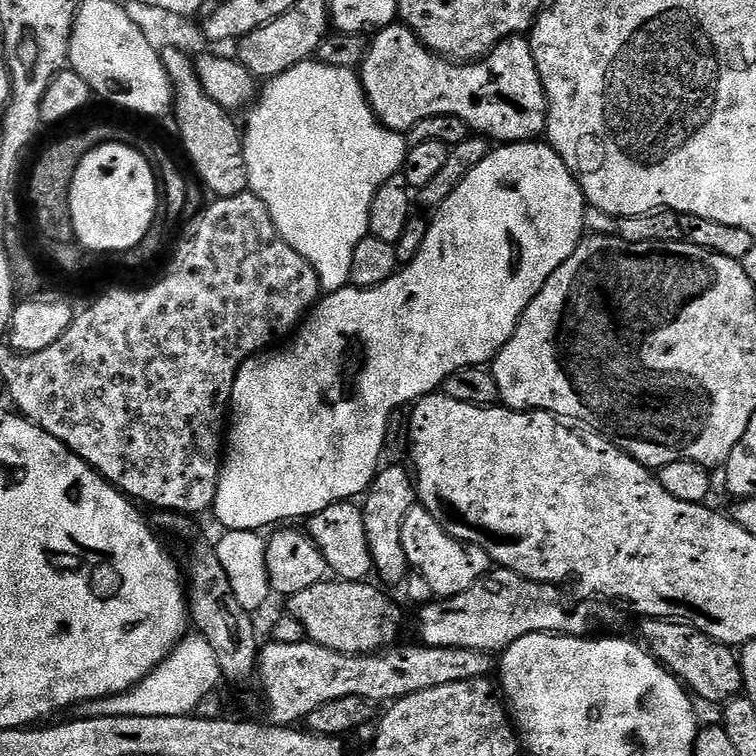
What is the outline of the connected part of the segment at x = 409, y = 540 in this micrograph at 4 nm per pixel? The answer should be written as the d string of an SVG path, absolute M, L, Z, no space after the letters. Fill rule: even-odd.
M413 504L406 514L406 522L402 522L402 550L406 550L409 565L430 582L436 598L451 598L470 590L470 586L480 581L489 571L490 556L487 551L479 552L476 546L469 546L463 539L455 540L440 524L443 523L423 504Z

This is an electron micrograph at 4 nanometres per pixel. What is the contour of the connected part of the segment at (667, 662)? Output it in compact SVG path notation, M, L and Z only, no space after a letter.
M644 618L639 622L647 651L682 681L697 699L700 697L718 706L735 699L743 691L744 675L739 657L729 645L718 643L687 621Z

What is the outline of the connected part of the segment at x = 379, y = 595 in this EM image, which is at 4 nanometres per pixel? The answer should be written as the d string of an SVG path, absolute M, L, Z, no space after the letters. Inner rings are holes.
M325 578L322 583L310 586L310 590L302 590L299 594L287 597L286 604L287 615L302 622L304 635L311 643L326 646L335 652L347 656L371 656L391 649L397 643L396 635L400 632L400 608L386 593L379 592L372 582L359 580L337 582L335 579Z

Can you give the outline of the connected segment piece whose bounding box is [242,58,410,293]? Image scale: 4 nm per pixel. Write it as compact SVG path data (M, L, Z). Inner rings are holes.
M313 58L304 61L302 64L296 64L290 70L286 70L281 76L273 76L267 81L268 84L259 89L258 99L247 109L248 125L245 123L242 128L244 137L244 157L246 158L246 170L248 171L248 187L258 199L270 210L270 218L274 226L282 234L284 241L314 270L320 279L320 287L325 293L337 292L340 288L347 288L350 284L350 262L354 262L354 246L362 242L364 237L369 235L368 230L368 211L374 202L374 194L384 185L391 176L397 175L403 169L404 159L408 156L410 147L407 139L399 132L392 132L384 127L376 118L372 111L370 102L364 93L364 87L360 81L359 75L351 68L339 68L338 66L326 66L319 60Z

